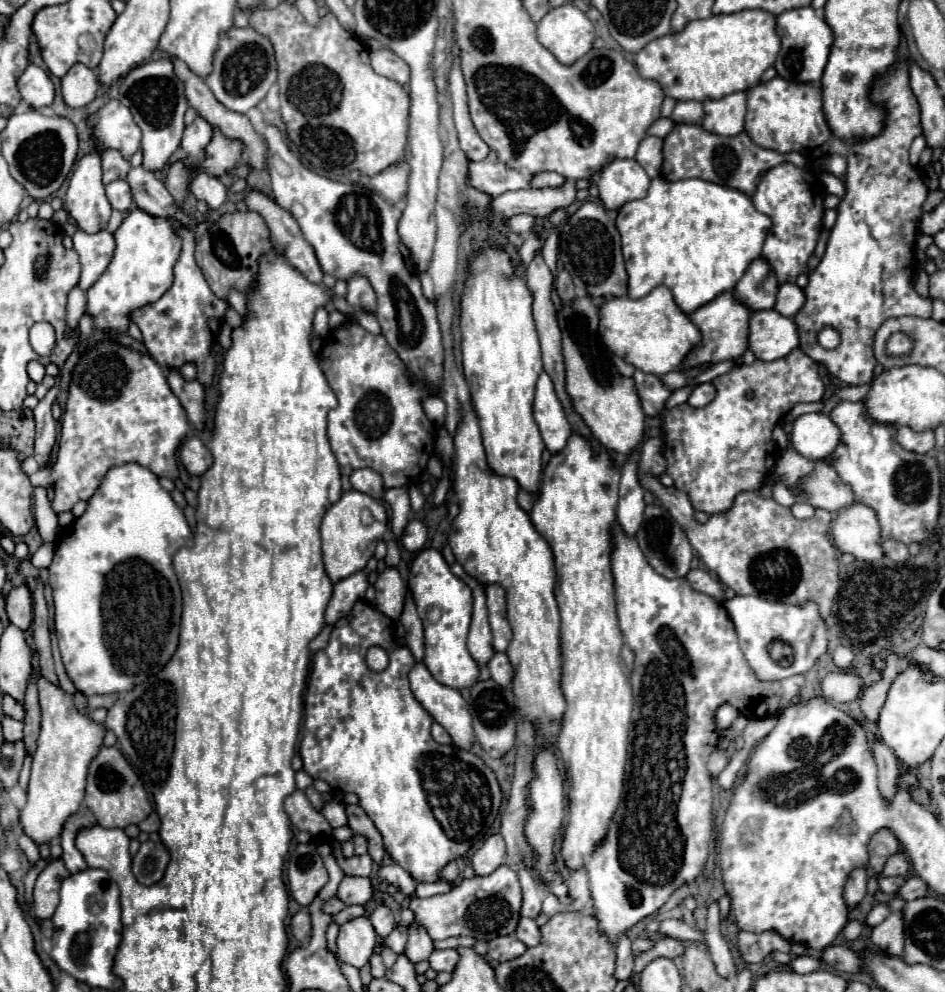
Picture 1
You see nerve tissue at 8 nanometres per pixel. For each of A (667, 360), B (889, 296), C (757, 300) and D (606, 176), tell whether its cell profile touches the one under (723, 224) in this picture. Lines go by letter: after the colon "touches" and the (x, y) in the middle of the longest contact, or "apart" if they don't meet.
A: touches (671, 292)
B: apart
C: touches (744, 272)
D: touches (638, 198)

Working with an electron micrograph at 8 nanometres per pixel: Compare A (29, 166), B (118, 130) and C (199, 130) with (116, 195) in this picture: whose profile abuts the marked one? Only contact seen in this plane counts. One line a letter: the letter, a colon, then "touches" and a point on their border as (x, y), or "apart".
A: apart
B: apart
C: apart

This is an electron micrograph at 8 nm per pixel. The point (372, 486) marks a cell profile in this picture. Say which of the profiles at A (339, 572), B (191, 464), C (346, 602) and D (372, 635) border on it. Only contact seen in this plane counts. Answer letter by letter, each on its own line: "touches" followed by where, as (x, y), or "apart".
A: touches (366, 494)
B: apart
C: apart
D: apart

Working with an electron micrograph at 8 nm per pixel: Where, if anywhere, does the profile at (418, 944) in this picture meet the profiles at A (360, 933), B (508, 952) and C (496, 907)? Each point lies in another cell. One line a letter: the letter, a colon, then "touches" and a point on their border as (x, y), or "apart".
A: apart
B: apart
C: touches (426, 929)

